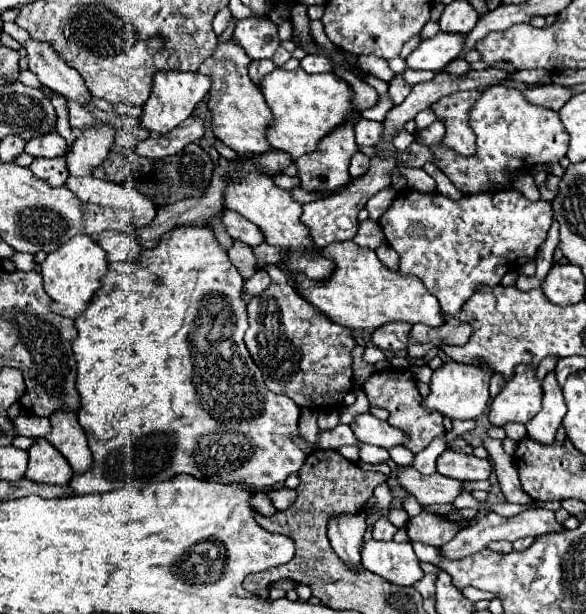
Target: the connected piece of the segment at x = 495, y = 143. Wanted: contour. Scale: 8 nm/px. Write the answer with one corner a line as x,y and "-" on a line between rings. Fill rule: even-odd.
495,85
483,91
481,99
473,105
473,109
469,111
469,125
477,135
477,153
471,157
461,157
455,151
449,151
443,143
433,147
435,153
435,165
453,181
453,185
461,191
461,193
481,193
481,191
489,191
491,187
503,183
509,183
509,171
517,171
517,169
531,169
539,163
555,163
561,157
565,157
567,153
567,145
569,145
569,133
565,131
561,117
557,111
549,111
547,107
529,103
525,99
525,95
519,89
513,87
505,87
505,85

